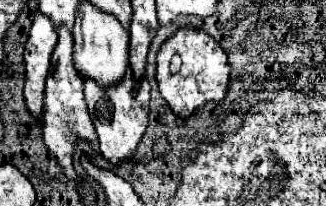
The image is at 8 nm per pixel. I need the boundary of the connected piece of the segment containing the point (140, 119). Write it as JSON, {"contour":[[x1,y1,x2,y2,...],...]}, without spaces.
{"contour":[[128,71,126,79,120,85,112,85,112,89,110,87,102,89,98,83,88,79,88,81,84,81,84,95,86,95,92,123,98,133,102,157,112,165,132,159,136,153,136,147,146,131,146,125,148,125,148,103,150,103,148,81,146,79,136,81,132,77,132,71]]}

